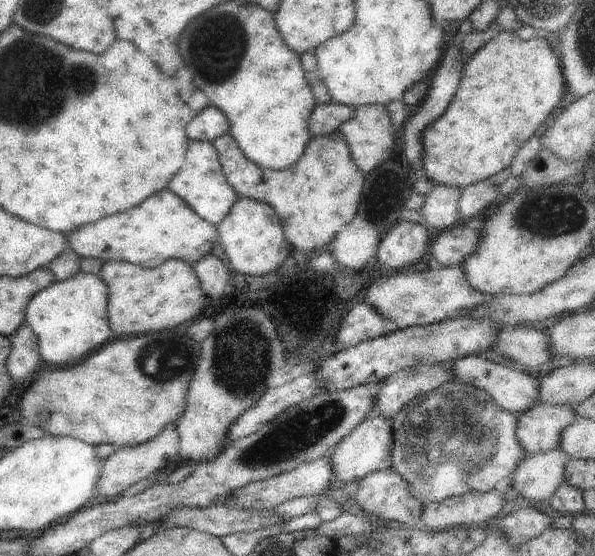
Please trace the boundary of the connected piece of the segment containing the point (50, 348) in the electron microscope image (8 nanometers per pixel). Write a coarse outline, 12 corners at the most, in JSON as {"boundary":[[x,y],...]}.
{"boundary":[[81,270],[40,290],[24,324],[45,367],[113,339],[108,286]]}

